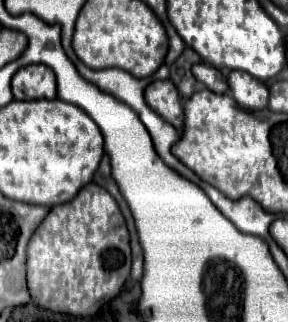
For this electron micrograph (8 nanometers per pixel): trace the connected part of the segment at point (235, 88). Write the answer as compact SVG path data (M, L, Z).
M234 70L228 76L230 94L244 110L262 110L268 104L268 88L248 72Z

